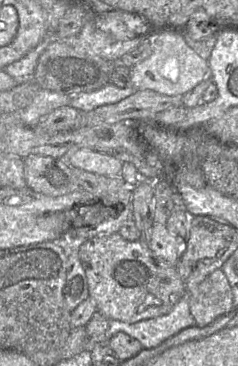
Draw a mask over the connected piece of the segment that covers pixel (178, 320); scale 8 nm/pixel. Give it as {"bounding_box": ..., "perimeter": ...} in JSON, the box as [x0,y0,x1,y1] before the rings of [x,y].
{"bounding_box":[106,292,195,349],"perimeter":[[[185,292],[185,295],[166,315],[136,323],[109,319],[106,339],[108,341],[116,333],[123,332],[138,340],[143,349],[151,349],[159,346],[183,329],[194,325],[195,321],[189,310],[188,293]]]}

